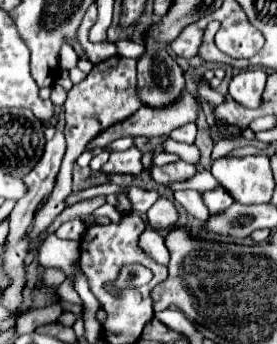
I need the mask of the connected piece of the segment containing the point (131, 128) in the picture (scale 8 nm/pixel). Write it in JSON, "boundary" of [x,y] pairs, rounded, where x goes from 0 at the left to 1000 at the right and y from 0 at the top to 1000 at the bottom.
{"boundary":[[[675,267],[653,279],[646,297],[632,297],[625,308],[603,308],[603,314],[509,308],[473,343],[458,343],[458,355],[422,355],[415,366],[394,366],[386,378],[372,378],[372,390],[350,390],[314,419],[314,436],[365,430],[437,395],[473,395],[473,401],[610,395],[632,372],[646,372],[675,355],[704,355],[711,314],[718,314],[718,302]]]}

